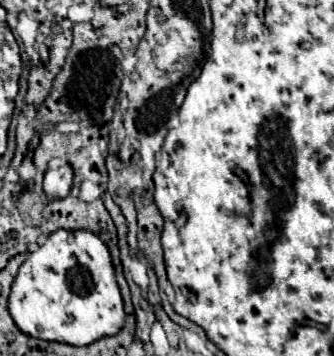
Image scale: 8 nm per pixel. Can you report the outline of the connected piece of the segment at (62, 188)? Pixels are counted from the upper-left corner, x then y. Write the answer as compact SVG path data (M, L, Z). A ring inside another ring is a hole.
M69 164L45 172L43 190L47 196L65 198L71 192L71 186L73 186L73 168Z

